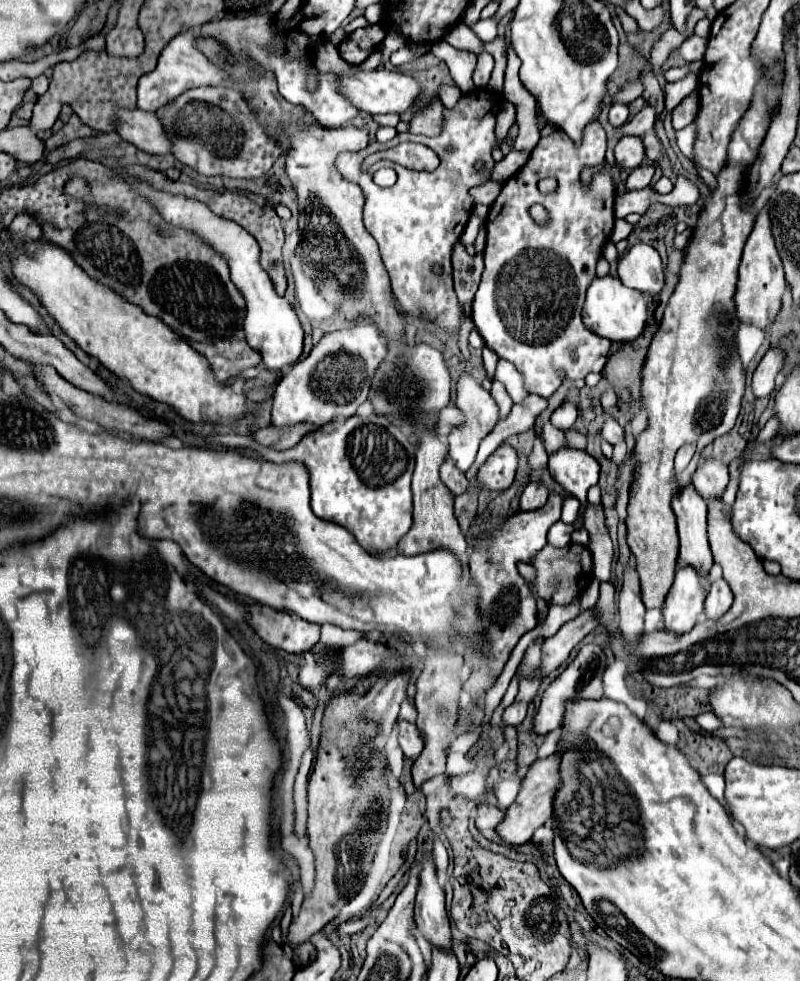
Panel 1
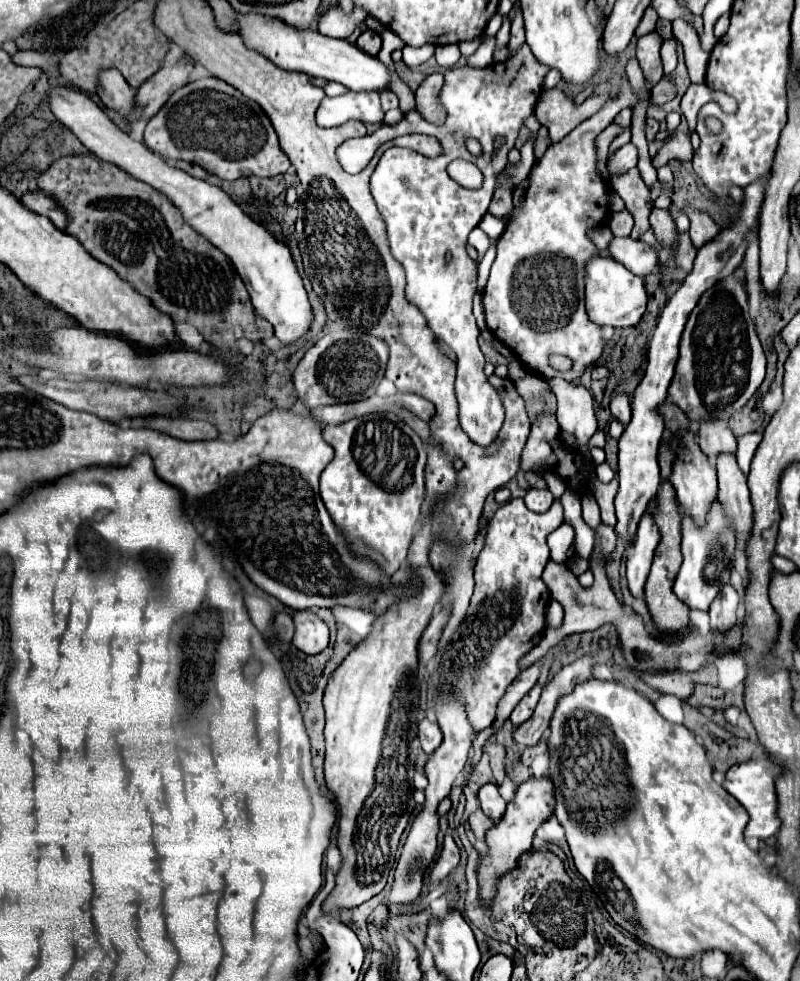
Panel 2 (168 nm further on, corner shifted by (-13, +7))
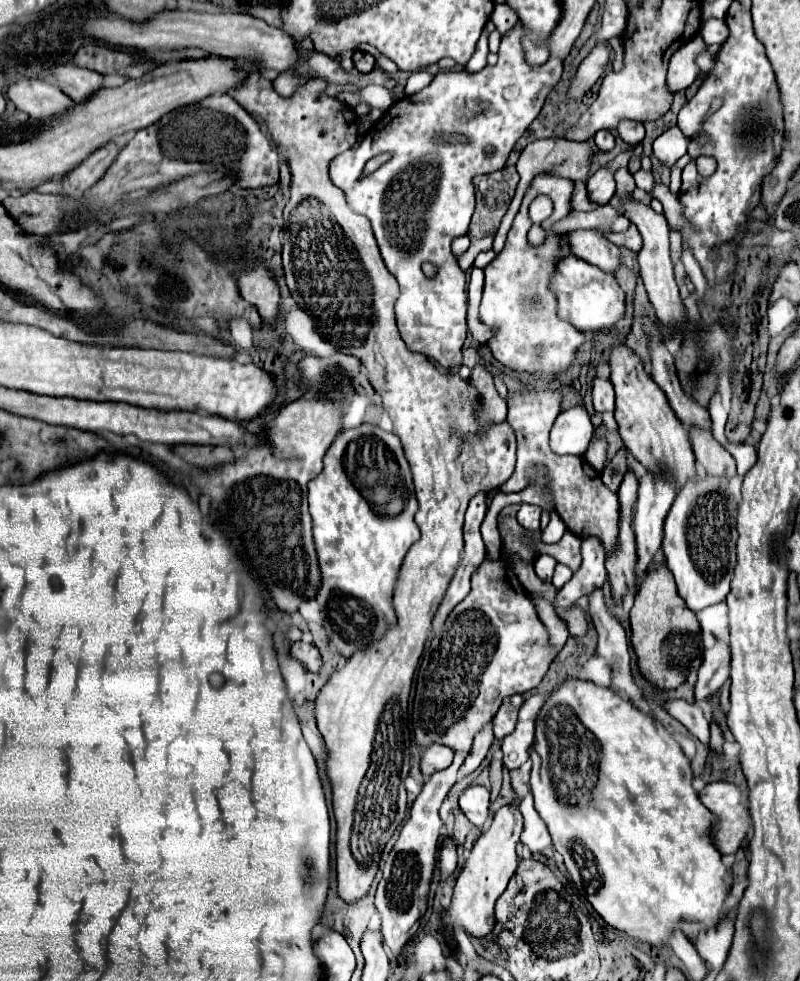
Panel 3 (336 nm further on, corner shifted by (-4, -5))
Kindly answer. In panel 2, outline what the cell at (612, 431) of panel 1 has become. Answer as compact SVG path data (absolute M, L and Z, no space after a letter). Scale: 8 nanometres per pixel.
M623 392L613 394L609 408L611 408L611 414L615 418L619 418L623 424L629 424L629 420L631 420L631 402L629 402L627 394L623 394Z

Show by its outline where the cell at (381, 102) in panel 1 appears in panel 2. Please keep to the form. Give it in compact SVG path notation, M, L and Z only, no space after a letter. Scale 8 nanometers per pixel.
M257 12L237 14L235 20L237 20L237 34L243 38L243 42L247 42L249 48L261 52L265 58L273 60L273 64L277 64L279 68L305 72L317 78L321 76L321 78L339 82L355 92L389 90L389 80L391 80L389 70L375 56L365 54L363 50L359 50L355 44L349 44L347 40L323 36L317 28L299 30L279 18L263 16Z

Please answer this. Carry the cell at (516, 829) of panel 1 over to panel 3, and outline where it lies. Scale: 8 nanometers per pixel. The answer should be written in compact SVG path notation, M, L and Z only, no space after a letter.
M508 804L502 806L492 820L492 826L476 840L470 858L466 860L456 886L454 886L454 898L448 908L450 926L462 926L472 936L486 936L494 928L494 902L496 898L506 890L508 880L514 876L518 868L518 856L516 856L516 844L520 842L524 818L518 810L518 806Z

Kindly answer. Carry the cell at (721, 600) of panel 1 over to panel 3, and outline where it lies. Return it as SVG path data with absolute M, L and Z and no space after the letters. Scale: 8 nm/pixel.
M716 638L712 648L704 648L702 666L698 670L698 682L696 682L696 700L710 698L726 682L728 670L730 670L728 644Z

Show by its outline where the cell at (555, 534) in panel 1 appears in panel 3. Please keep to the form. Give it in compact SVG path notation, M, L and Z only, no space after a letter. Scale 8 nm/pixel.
M540 554L538 560L534 562L534 568L536 568L536 574L538 574L542 580L550 580L556 564L558 564L558 562L556 562L552 556L548 556L548 554Z

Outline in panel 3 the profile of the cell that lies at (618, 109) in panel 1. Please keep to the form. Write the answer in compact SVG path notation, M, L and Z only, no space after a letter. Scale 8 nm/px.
M600 130L600 132L596 132L594 142L596 142L596 146L598 146L600 150L604 150L604 152L608 152L608 150L614 148L614 136L612 136L608 130Z

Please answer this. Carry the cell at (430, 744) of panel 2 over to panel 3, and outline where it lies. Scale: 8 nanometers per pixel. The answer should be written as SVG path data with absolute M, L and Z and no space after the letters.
M442 744L426 746L426 750L422 752L422 758L420 758L420 770L422 770L424 778L432 776L436 770L448 768L452 756L454 756L454 752L448 746L442 746Z

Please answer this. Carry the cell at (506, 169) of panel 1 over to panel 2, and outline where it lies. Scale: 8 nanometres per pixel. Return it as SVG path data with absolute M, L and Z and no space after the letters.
M551 88L545 90L537 102L535 118L541 124L549 124L549 138L551 142L561 140L567 136L579 122L585 120L583 104L575 104L563 90Z

